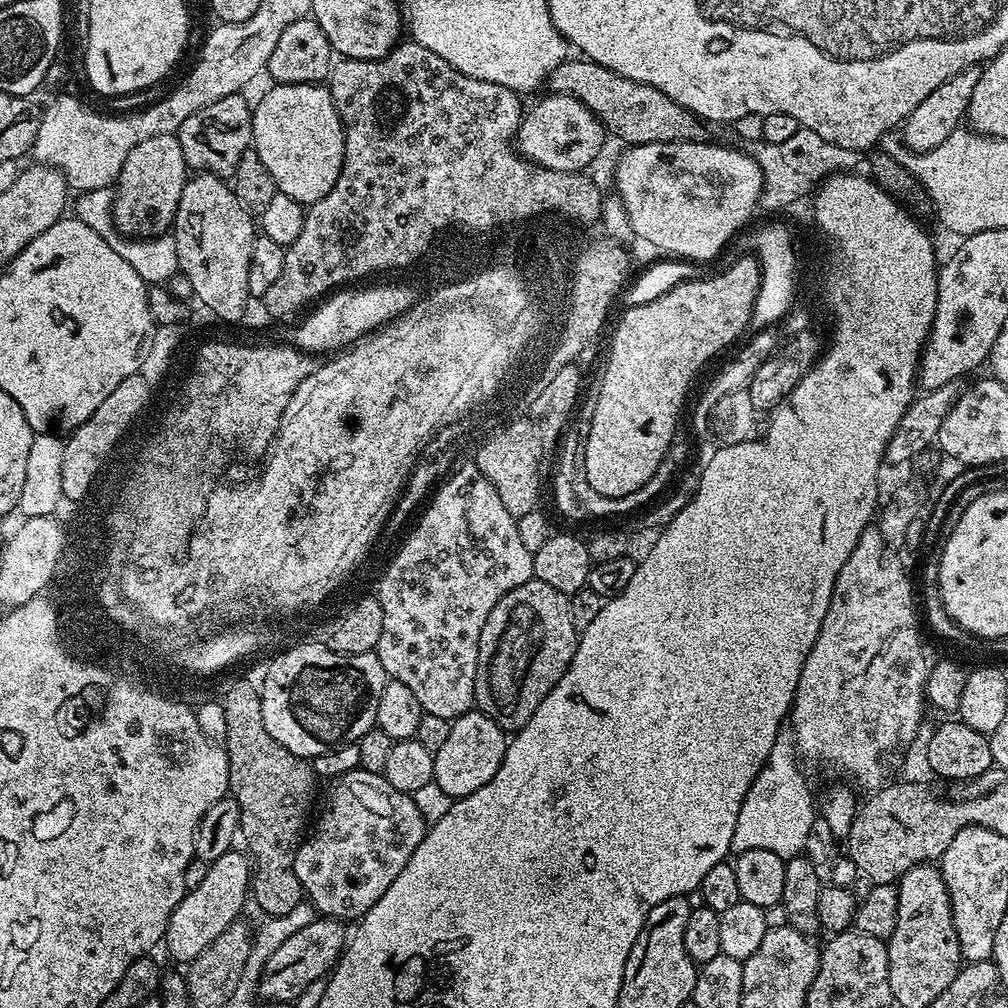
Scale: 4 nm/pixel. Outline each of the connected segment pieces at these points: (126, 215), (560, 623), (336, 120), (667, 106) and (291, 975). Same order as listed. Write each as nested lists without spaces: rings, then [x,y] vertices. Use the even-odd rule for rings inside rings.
[[[158,134],[158,138],[146,138],[146,142],[138,142],[126,162],[122,162],[120,176],[114,185],[112,198],[112,221],[123,235],[129,238],[151,238],[167,233],[173,227],[178,198],[182,198],[184,182],[190,175],[188,163],[184,161],[182,146],[175,134]]]
[[[535,578],[510,590],[498,606],[490,610],[490,618],[486,618],[486,626],[482,626],[474,682],[475,707],[505,733],[519,732],[570,666],[577,639],[578,630],[574,622],[570,622],[565,593]]]
[[[273,83],[272,89],[261,98],[255,101],[254,111],[252,114],[252,143],[251,147],[258,154],[258,158],[262,158],[262,163],[266,166],[266,170],[270,170],[270,178],[274,178],[277,192],[282,194],[290,194],[290,198],[294,198],[300,204],[305,206],[318,202],[322,198],[326,198],[326,194],[330,194],[330,190],[334,190],[334,182],[338,182],[338,174],[342,170],[342,162],[344,161],[344,124],[340,120],[338,110],[332,101],[332,95],[323,83],[318,84],[278,84]]]
[[[569,58],[559,64],[546,84],[552,92],[561,92],[567,96],[578,98],[604,125],[625,145],[661,144],[675,140],[704,140],[705,121],[690,110],[686,110],[674,98],[662,94],[654,86],[646,86],[642,82],[634,82],[630,78],[622,78],[614,70],[596,64],[587,58]]]
[[[313,918],[309,924],[302,926],[264,964],[262,979],[258,985],[258,992],[268,1000],[287,1000],[293,1002],[296,1000],[302,990],[310,985],[310,982],[323,980],[336,967],[337,960],[344,950],[346,943],[346,932],[344,936],[345,925],[338,920],[327,918]]]

